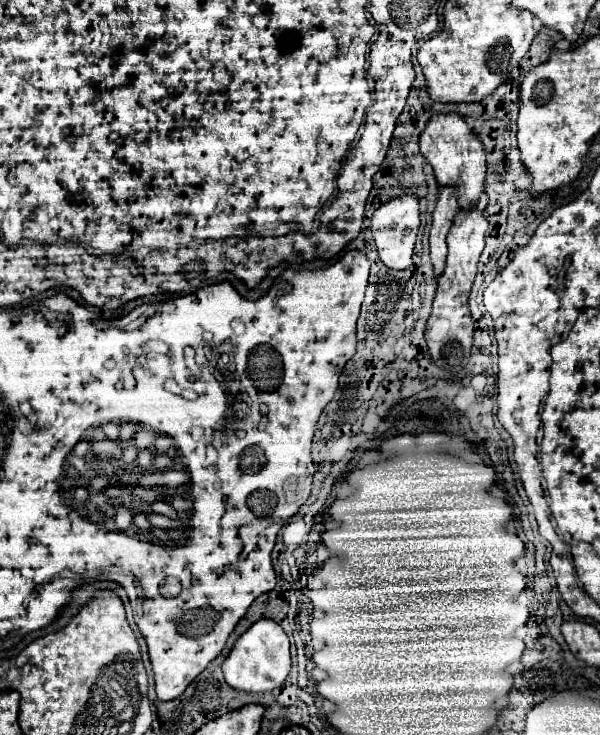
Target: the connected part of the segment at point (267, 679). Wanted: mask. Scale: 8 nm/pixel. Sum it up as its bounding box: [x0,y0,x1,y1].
[223,619,291,693]

